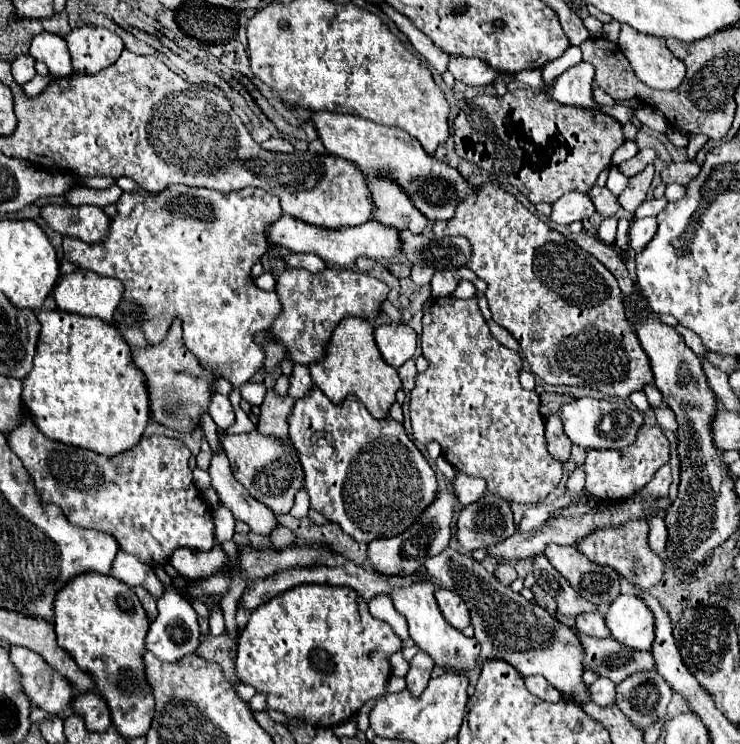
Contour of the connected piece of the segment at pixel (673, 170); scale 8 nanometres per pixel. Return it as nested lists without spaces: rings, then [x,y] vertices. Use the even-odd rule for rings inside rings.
[[[685,161],[685,163],[669,163],[663,171],[661,171],[661,179],[665,185],[671,183],[679,183],[685,185],[691,179],[695,179],[699,175],[701,167],[695,161]]]

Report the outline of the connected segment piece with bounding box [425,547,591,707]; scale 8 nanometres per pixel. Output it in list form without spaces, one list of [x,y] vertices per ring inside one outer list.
[[[451,547],[437,557],[427,559],[425,569],[431,579],[441,587],[459,593],[467,603],[475,637],[481,643],[481,659],[505,659],[525,677],[543,675],[565,699],[571,699],[579,707],[591,701],[589,685],[583,683],[583,645],[573,627],[551,617],[535,601],[527,601],[519,593],[513,593],[509,587],[501,585],[495,575],[485,571],[479,561]]]

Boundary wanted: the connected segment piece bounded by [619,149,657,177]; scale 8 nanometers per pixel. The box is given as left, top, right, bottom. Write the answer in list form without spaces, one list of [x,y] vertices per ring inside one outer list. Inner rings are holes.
[[[641,149],[633,159],[625,161],[623,165],[619,165],[619,169],[627,177],[633,177],[633,175],[641,173],[649,165],[649,161],[655,161],[655,159],[657,159],[657,151],[655,149]]]

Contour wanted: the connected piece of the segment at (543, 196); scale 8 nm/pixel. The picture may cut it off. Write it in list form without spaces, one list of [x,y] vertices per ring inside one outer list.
[[[515,89],[505,93],[505,97],[475,97],[467,109],[463,109],[455,119],[455,151],[459,157],[485,169],[495,181],[515,185],[523,195],[533,193],[533,205],[547,201],[555,203],[567,191],[587,193],[603,169],[611,165],[613,153],[625,143],[623,127],[611,115],[599,109],[579,109],[569,105],[559,105],[557,101],[545,97],[541,91]]]

